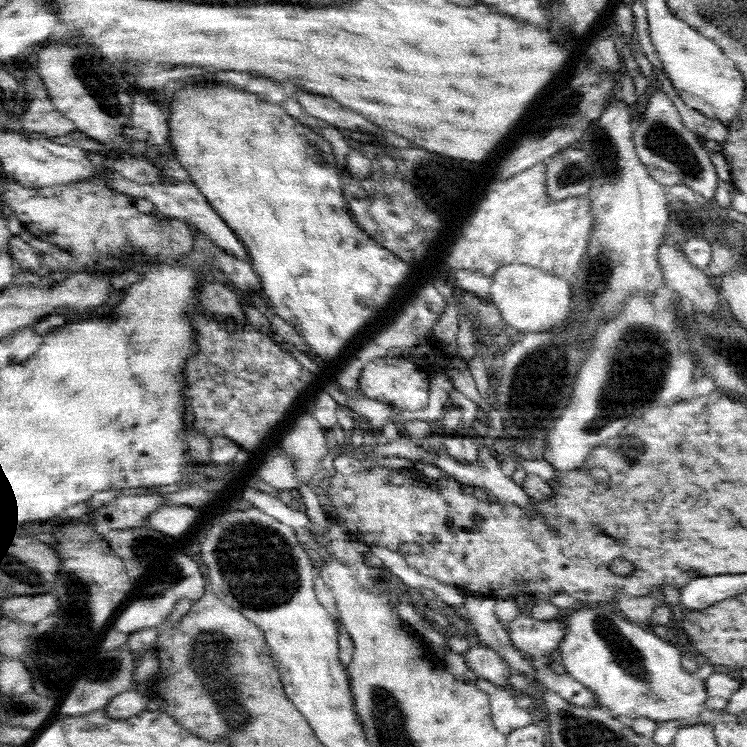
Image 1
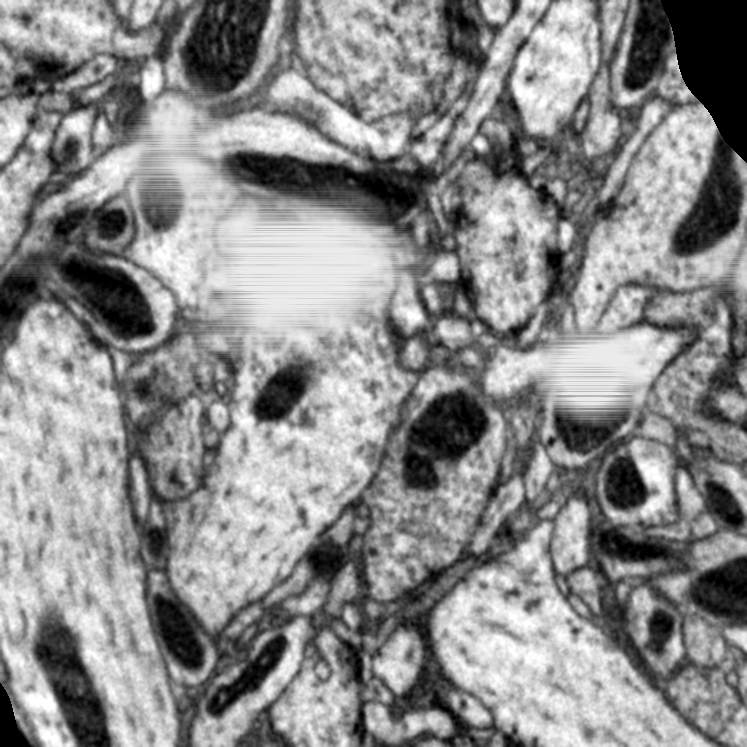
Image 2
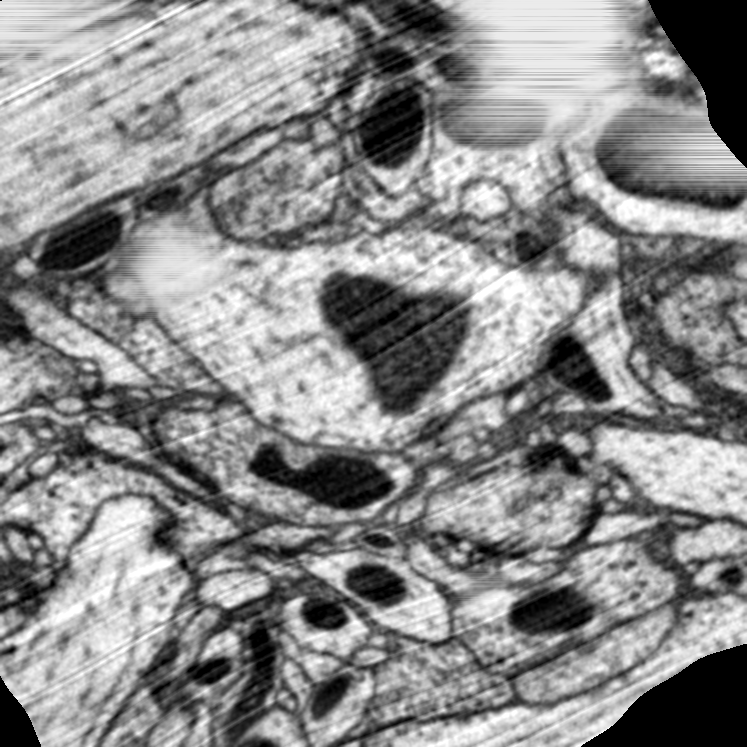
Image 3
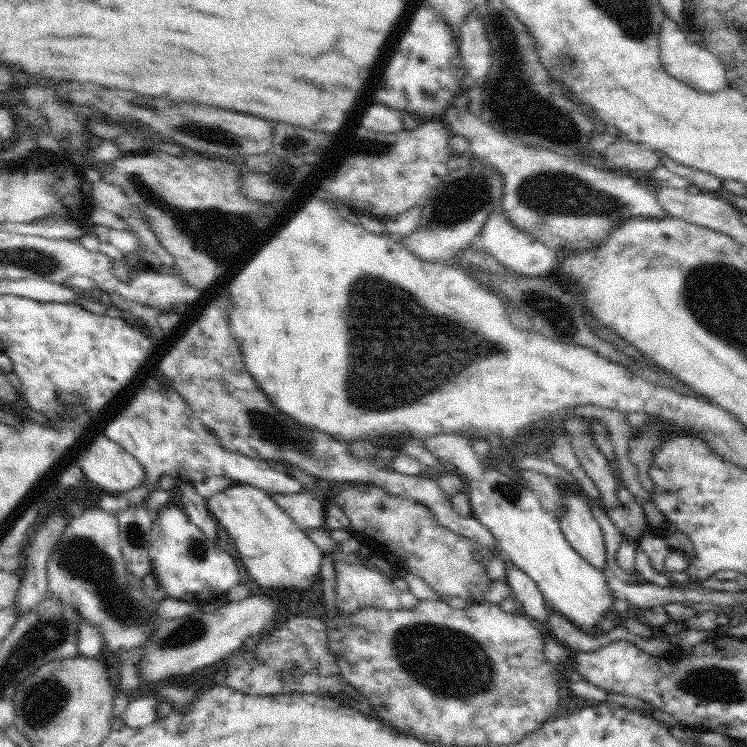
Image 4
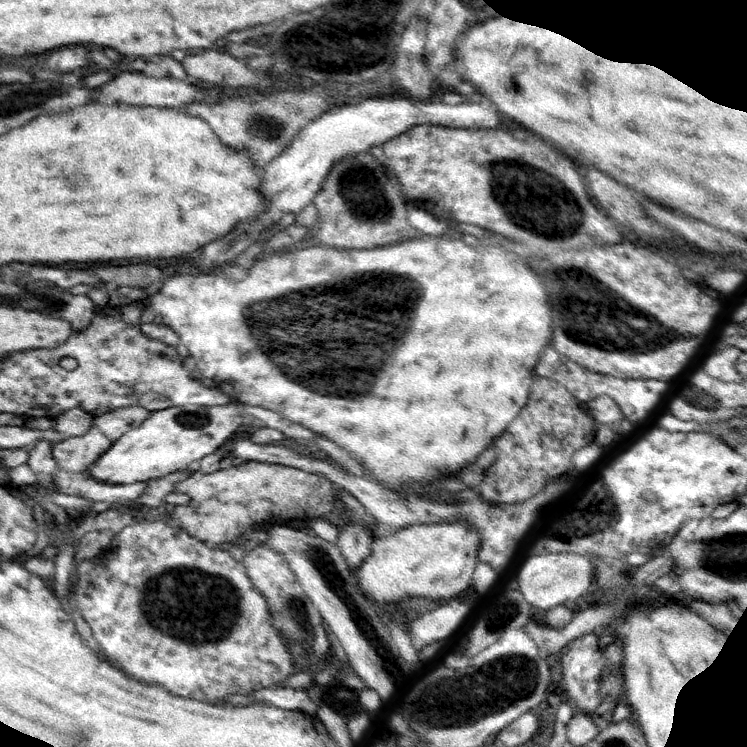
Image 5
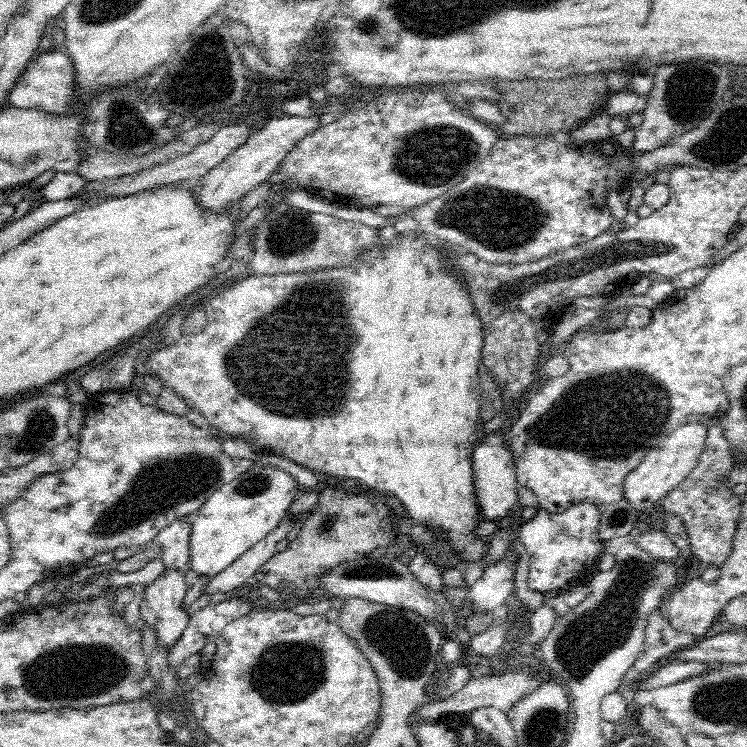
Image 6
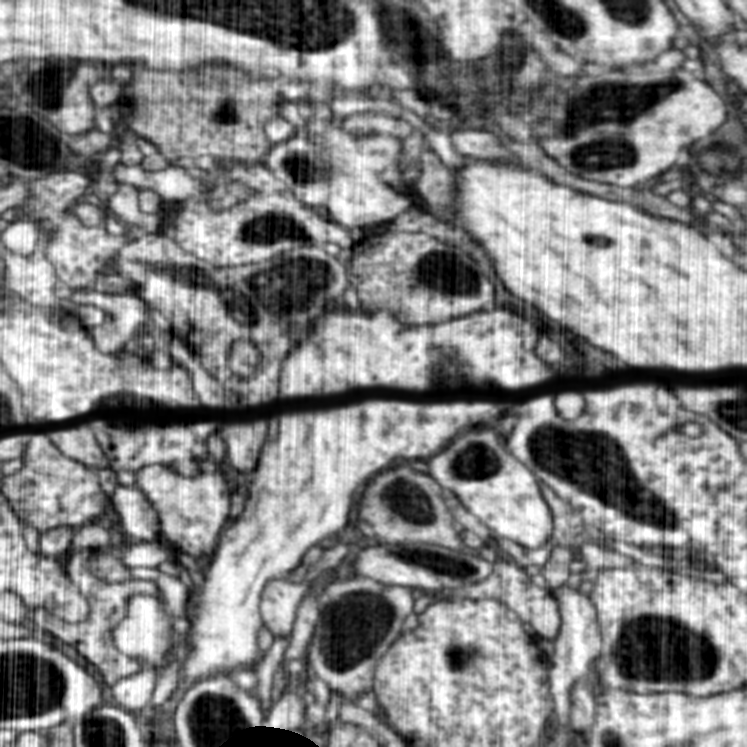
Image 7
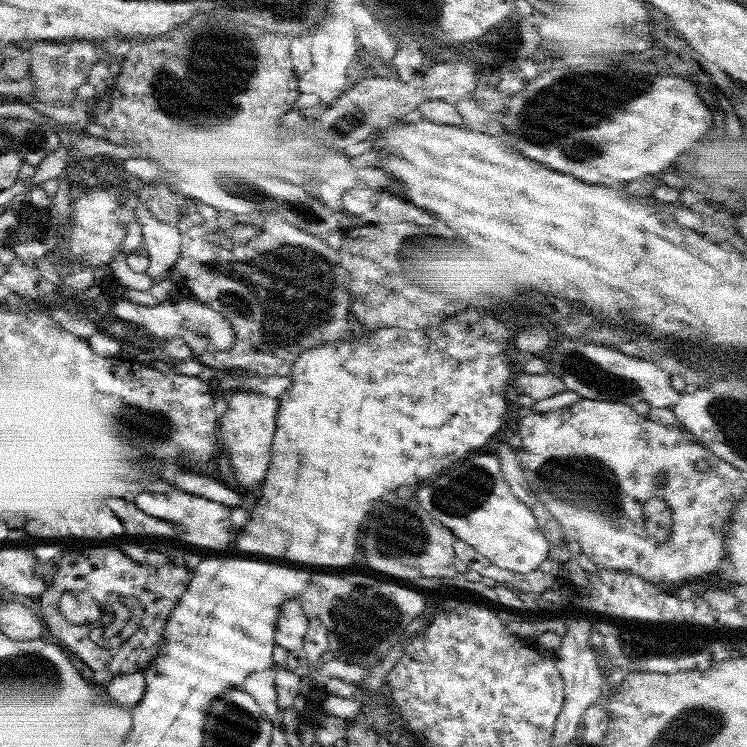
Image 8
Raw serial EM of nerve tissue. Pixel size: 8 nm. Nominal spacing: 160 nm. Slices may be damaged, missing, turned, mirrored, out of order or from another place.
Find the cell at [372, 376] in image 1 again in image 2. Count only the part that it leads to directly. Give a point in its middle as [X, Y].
[407, 314]

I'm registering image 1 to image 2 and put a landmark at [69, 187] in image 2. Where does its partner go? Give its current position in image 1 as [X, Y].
[633, 126]

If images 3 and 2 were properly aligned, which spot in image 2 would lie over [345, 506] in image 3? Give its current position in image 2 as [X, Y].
[485, 423]

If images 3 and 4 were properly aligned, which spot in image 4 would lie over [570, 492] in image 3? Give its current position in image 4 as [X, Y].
[483, 551]

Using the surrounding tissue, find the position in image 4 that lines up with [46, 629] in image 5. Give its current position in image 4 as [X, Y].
[579, 743]

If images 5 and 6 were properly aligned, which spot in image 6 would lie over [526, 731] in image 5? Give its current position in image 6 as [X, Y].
[685, 620]

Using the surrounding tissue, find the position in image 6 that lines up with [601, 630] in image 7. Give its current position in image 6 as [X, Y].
[144, 642]

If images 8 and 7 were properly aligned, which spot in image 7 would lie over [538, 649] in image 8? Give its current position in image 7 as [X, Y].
[536, 649]

